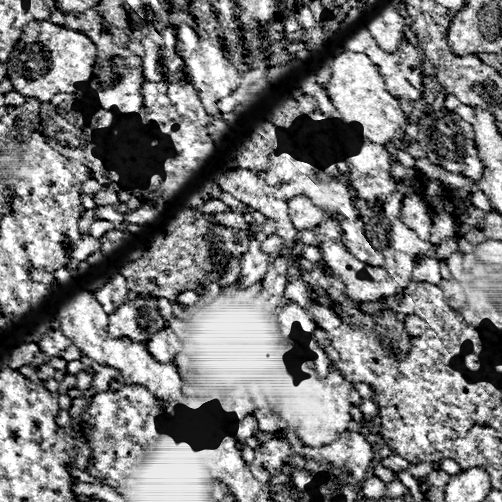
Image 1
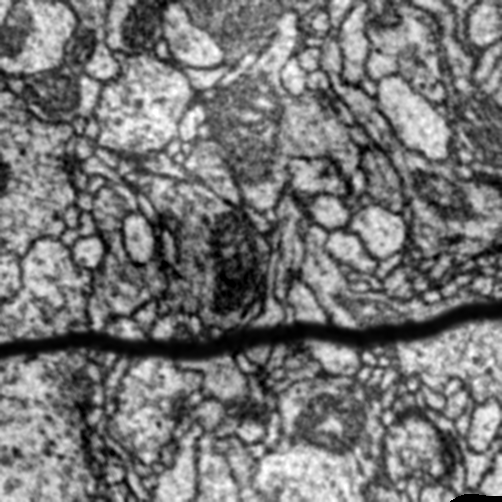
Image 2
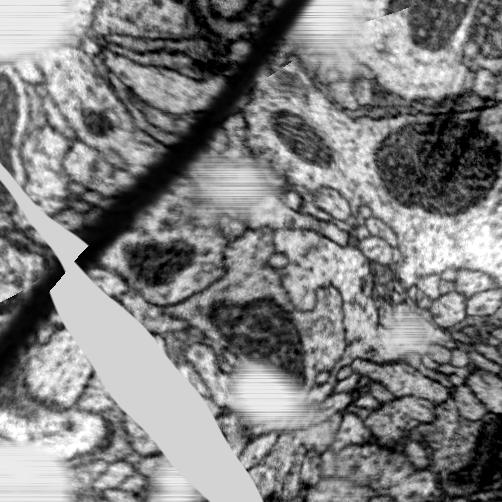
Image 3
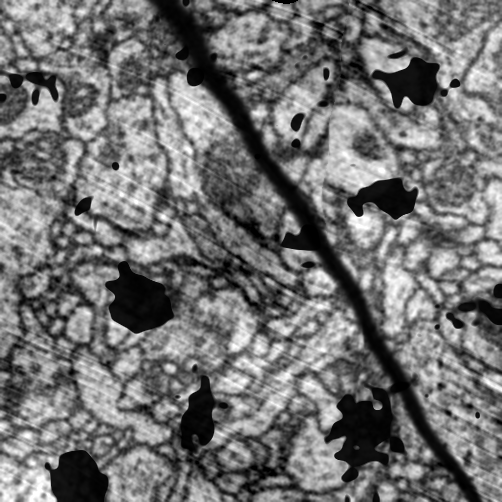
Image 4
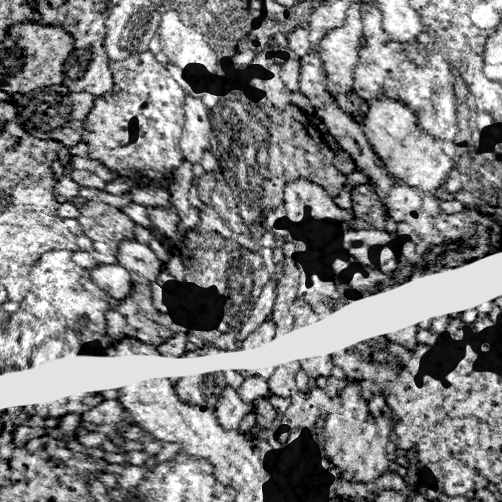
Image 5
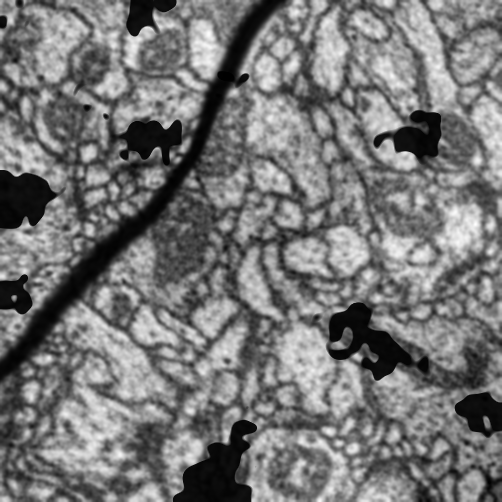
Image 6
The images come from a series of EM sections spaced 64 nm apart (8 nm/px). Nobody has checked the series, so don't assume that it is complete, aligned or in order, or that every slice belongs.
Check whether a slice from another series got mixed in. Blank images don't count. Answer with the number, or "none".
3

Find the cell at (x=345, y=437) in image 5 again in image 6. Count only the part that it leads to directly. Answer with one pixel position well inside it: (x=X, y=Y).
(x=306, y=356)

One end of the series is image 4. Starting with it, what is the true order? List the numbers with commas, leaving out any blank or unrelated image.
4, 1, 5, 2, 6

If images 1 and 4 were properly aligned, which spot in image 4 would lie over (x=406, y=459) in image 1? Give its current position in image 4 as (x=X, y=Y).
(x=419, y=463)

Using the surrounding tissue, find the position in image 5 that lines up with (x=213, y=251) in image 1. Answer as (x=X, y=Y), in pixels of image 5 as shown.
(x=241, y=283)

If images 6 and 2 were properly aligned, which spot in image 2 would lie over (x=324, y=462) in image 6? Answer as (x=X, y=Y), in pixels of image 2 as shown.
(x=355, y=411)

